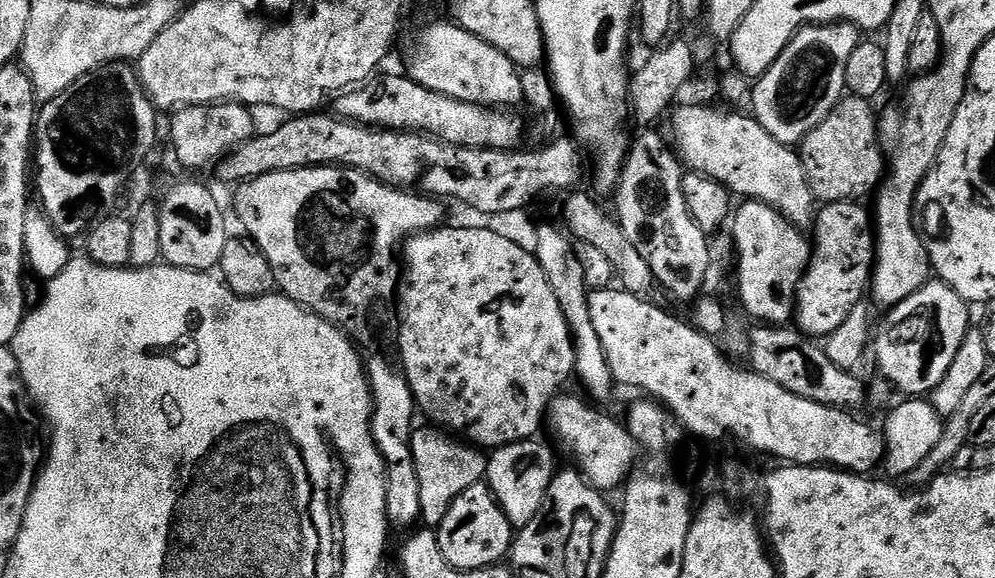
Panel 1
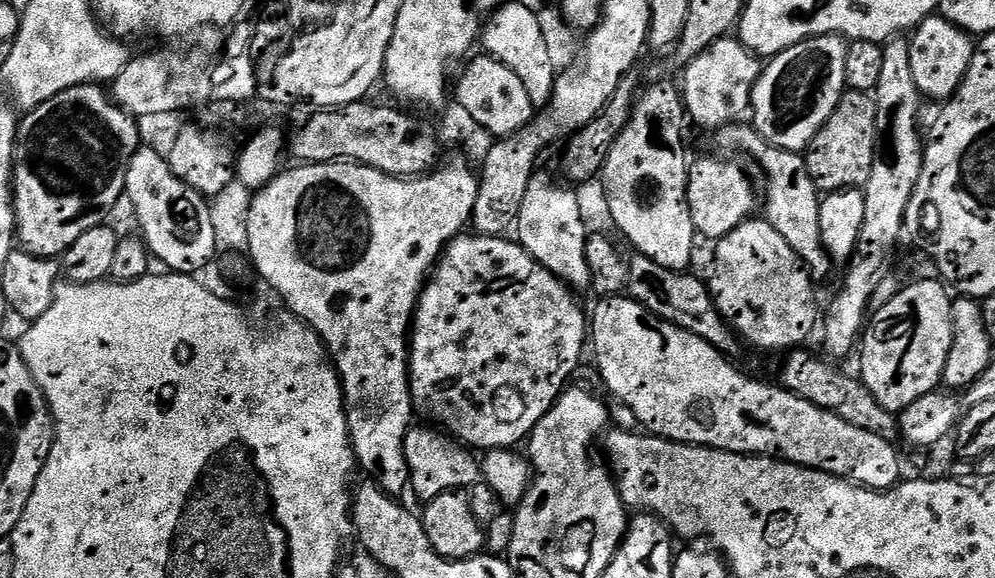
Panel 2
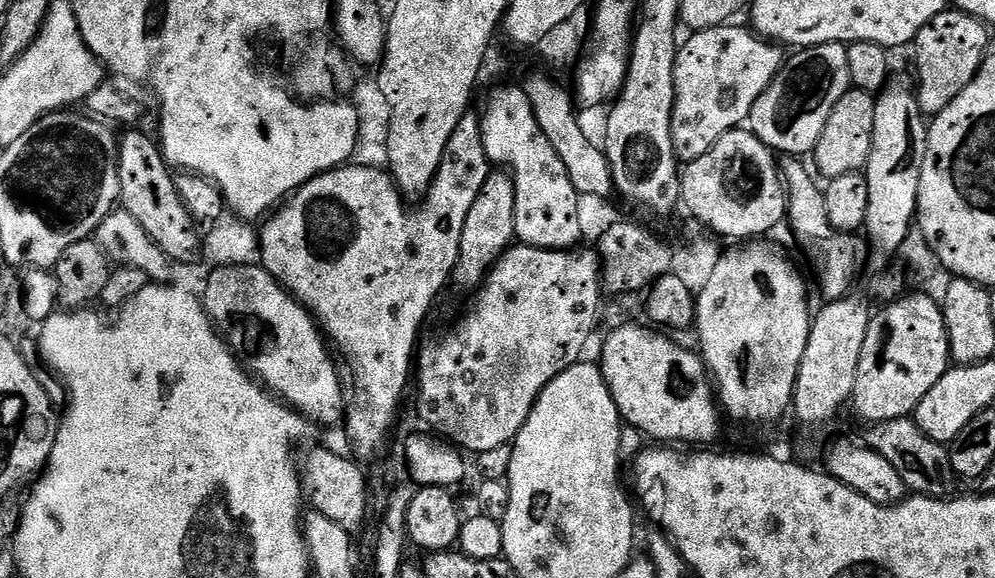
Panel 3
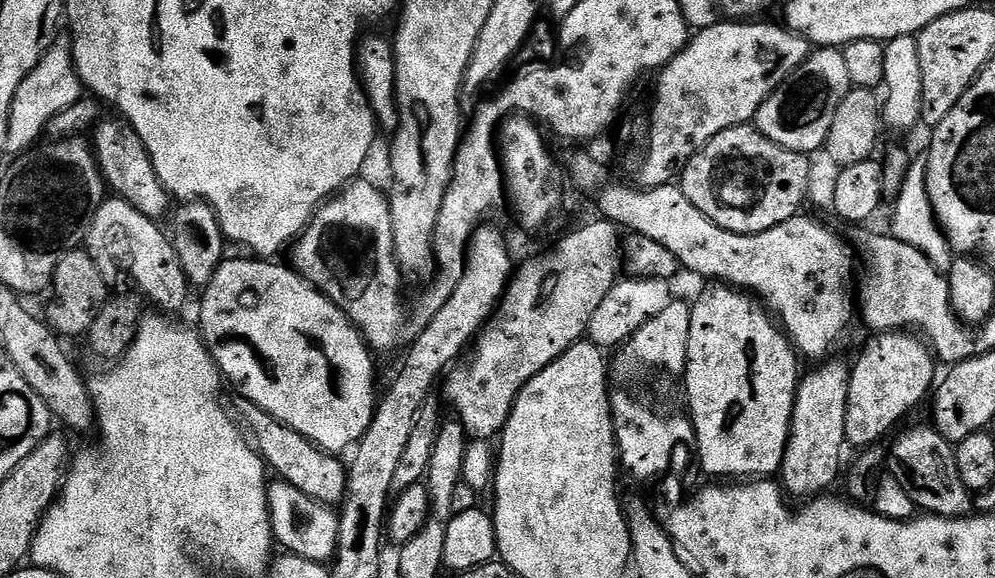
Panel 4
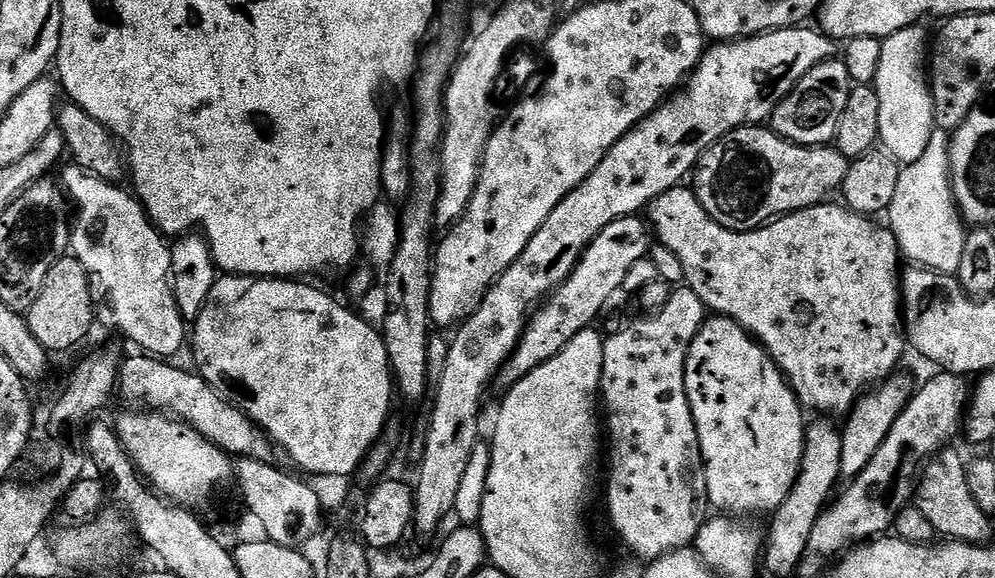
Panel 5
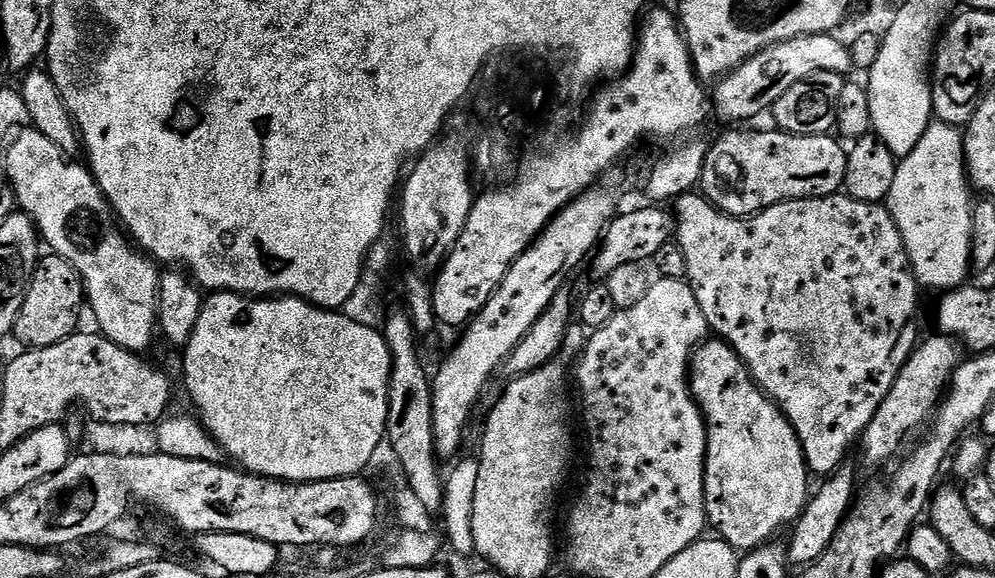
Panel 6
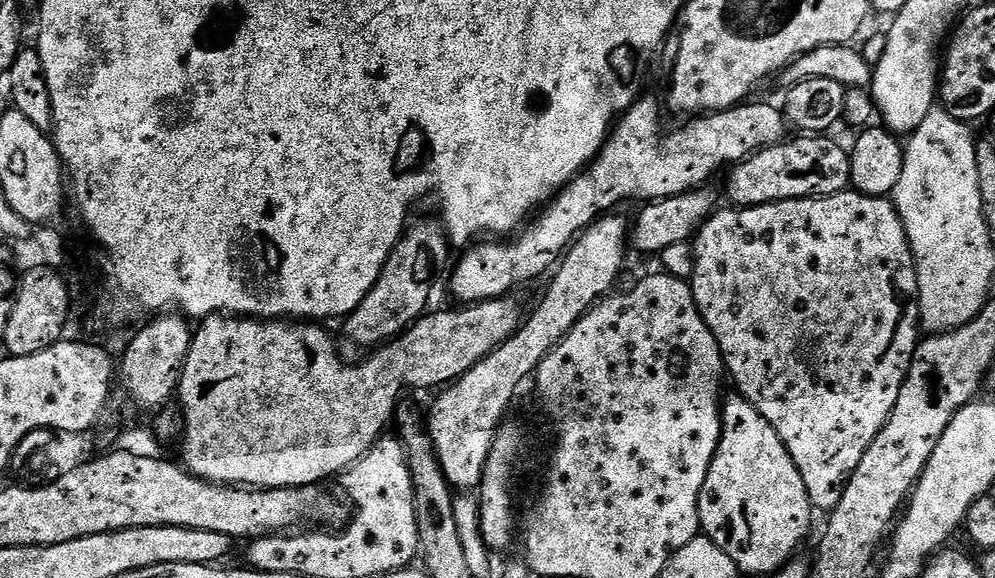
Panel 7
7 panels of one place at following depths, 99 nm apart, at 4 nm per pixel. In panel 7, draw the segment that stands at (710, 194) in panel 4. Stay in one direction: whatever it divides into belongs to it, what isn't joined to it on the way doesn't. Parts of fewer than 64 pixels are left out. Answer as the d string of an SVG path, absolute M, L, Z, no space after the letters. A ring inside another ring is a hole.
M800 134L797 140L785 139L761 148L747 160L740 161L727 173L728 196L733 205L752 208L756 204L773 204L779 200L802 200L833 196L851 185L850 155L840 144L824 134Z

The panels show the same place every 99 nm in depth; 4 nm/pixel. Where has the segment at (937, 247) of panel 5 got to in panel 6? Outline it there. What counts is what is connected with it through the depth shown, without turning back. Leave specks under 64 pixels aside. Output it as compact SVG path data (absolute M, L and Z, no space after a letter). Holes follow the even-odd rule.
M929 124L926 134L918 138L918 146L914 146L914 150L910 150L910 154L903 156L897 163L894 186L890 186L886 201L888 213L902 234L912 273L925 289L951 290L961 287L967 281L964 279L972 268L972 196L974 192L964 162L964 132L955 124Z

